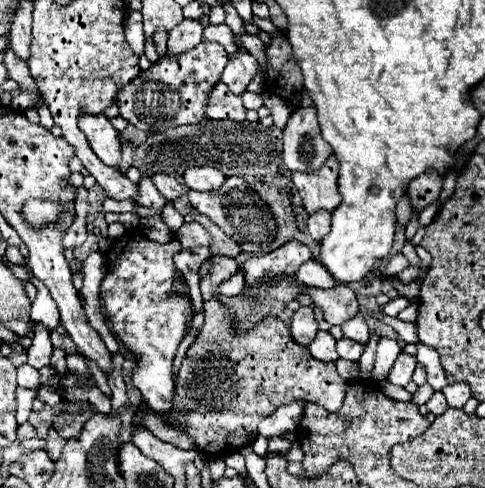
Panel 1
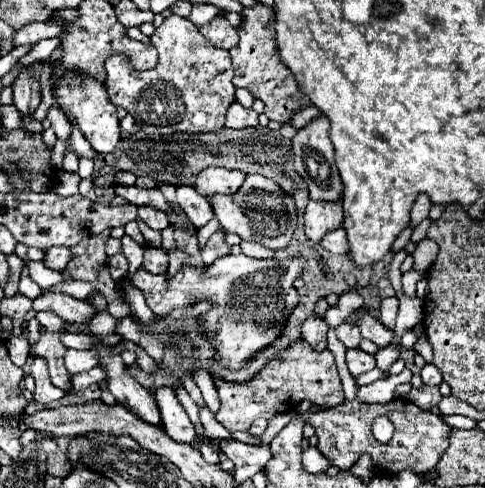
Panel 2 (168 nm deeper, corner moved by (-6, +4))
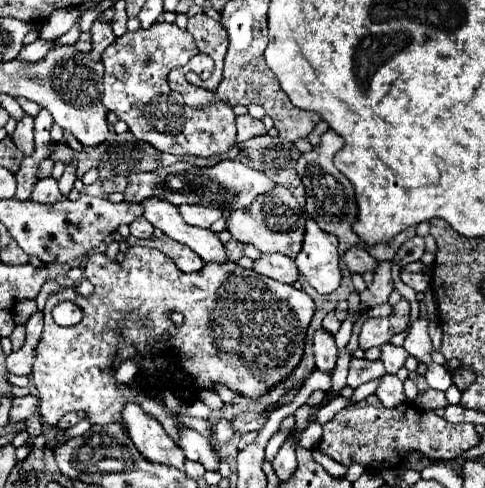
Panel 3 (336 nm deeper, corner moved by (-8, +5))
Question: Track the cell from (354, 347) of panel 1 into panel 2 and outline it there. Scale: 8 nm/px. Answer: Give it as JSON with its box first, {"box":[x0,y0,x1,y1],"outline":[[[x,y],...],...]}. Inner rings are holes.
{"box":[346,349,376,377],"outline":[[[348,349],[346,351],[346,363],[348,363],[348,369],[354,377],[358,377],[360,373],[366,373],[366,371],[376,367],[374,355],[370,355],[362,349]]]}

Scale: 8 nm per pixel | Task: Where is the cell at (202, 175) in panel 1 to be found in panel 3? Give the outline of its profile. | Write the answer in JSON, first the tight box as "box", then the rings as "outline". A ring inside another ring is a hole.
{"box":[124,160,276,216],"outline":[[[222,160],[210,168],[198,168],[188,162],[176,162],[168,168],[158,168],[154,172],[130,174],[128,188],[124,192],[126,202],[142,202],[146,198],[164,198],[174,206],[196,204],[196,206],[216,206],[224,216],[238,208],[248,208],[260,194],[270,192],[276,184],[256,168],[250,168],[236,160]]]}

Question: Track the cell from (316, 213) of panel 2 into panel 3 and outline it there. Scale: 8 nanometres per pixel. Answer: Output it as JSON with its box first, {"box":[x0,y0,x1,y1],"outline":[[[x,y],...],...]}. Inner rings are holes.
{"box":[296,218,342,294],"outline":[[[308,218],[304,246],[296,256],[298,272],[318,294],[330,294],[342,282],[338,260],[340,256],[336,238],[332,238],[332,234],[320,232],[316,222]]]}

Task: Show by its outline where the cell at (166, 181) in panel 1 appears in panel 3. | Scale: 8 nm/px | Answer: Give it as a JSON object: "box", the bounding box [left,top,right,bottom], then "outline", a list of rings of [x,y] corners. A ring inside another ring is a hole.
{"box":[178,206,222,228],"outline":[[[180,206],[178,210],[186,224],[198,226],[198,228],[210,228],[222,216],[220,210],[204,208],[204,206]]]}

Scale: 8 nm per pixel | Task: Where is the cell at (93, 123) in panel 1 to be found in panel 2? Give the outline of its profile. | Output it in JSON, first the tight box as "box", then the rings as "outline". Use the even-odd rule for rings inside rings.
{"box":[56,71,122,155],"outline":[[[72,71],[70,75],[66,75],[66,79],[62,79],[62,83],[58,83],[56,103],[62,111],[66,111],[78,123],[84,137],[92,143],[92,147],[100,155],[112,153],[116,149],[116,145],[122,139],[122,131],[120,131],[120,123],[116,117],[116,105],[110,101],[102,83],[90,79],[90,75],[78,75]]]}

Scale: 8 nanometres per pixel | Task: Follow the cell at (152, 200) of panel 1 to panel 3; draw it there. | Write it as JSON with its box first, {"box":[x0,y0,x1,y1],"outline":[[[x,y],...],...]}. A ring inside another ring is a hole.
{"box":[130,218,154,238],"outline":[[[136,218],[130,224],[130,234],[136,236],[136,238],[150,238],[154,234],[154,228],[146,218]]]}

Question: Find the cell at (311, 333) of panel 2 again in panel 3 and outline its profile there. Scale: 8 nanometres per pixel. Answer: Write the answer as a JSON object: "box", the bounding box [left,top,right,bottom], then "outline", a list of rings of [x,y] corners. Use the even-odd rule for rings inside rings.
{"box":[314,330,338,374],"outline":[[[318,330],[314,336],[314,356],[316,356],[316,368],[330,374],[336,366],[336,354],[338,348],[334,344],[334,336],[326,330]]]}

